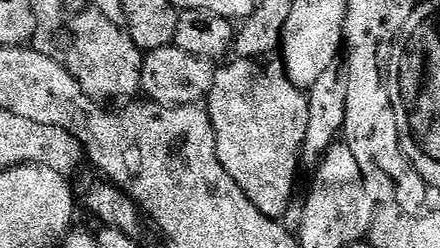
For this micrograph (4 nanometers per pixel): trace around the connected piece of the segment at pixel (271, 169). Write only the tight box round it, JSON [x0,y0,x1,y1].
[204,57,308,220]

